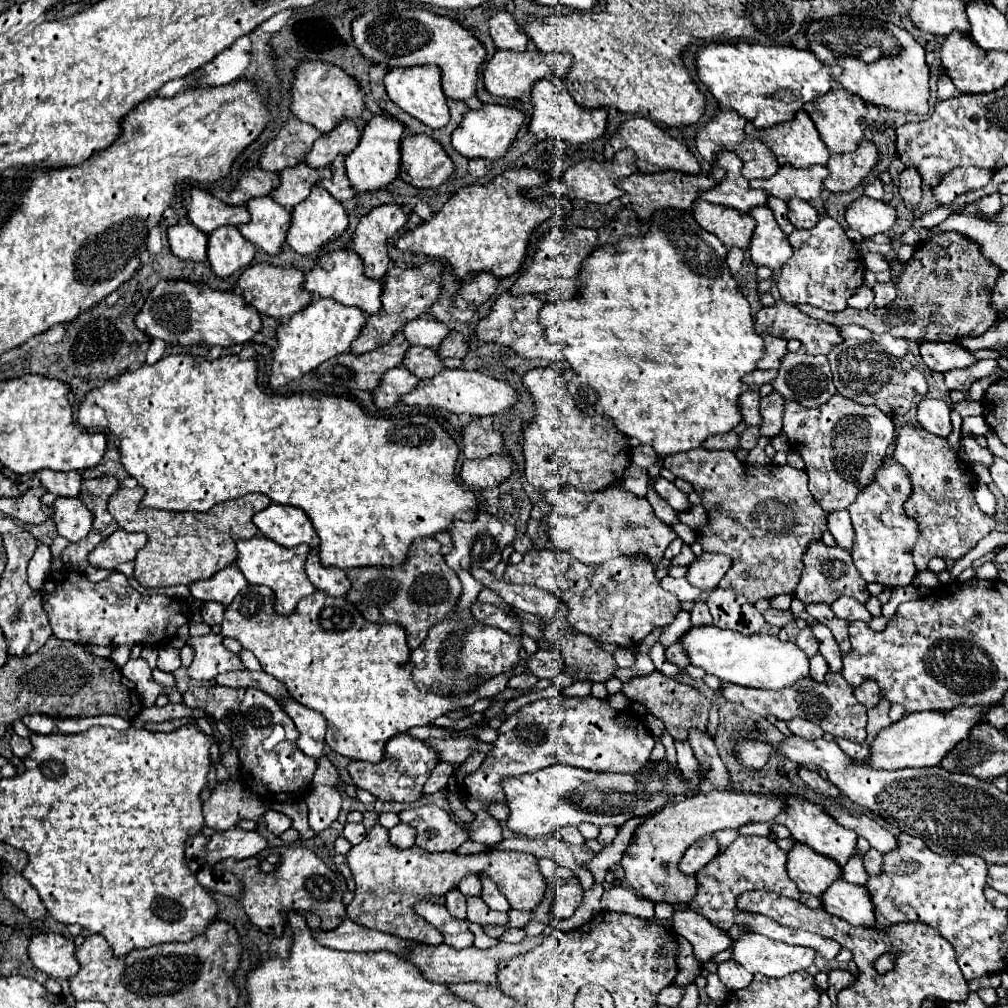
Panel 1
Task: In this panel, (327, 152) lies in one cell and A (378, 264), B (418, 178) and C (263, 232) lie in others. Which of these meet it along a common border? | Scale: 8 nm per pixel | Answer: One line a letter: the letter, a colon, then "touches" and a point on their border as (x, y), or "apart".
A: apart
B: apart
C: apart

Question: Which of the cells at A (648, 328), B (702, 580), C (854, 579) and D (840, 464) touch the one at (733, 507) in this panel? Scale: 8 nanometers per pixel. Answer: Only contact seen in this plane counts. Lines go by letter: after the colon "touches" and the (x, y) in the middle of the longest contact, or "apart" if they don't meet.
A: touches (682, 452)
B: touches (728, 567)
C: touches (803, 563)
D: touches (812, 495)

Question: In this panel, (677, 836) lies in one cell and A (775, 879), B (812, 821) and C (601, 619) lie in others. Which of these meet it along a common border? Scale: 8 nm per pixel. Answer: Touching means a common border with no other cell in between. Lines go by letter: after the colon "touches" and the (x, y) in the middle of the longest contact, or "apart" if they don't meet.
A: touches (695, 888)
B: touches (768, 821)
C: apart

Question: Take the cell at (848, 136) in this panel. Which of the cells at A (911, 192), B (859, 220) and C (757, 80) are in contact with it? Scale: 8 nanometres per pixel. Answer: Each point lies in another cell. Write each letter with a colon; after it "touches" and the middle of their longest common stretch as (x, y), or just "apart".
A: apart
B: apart
C: touches (817, 97)

